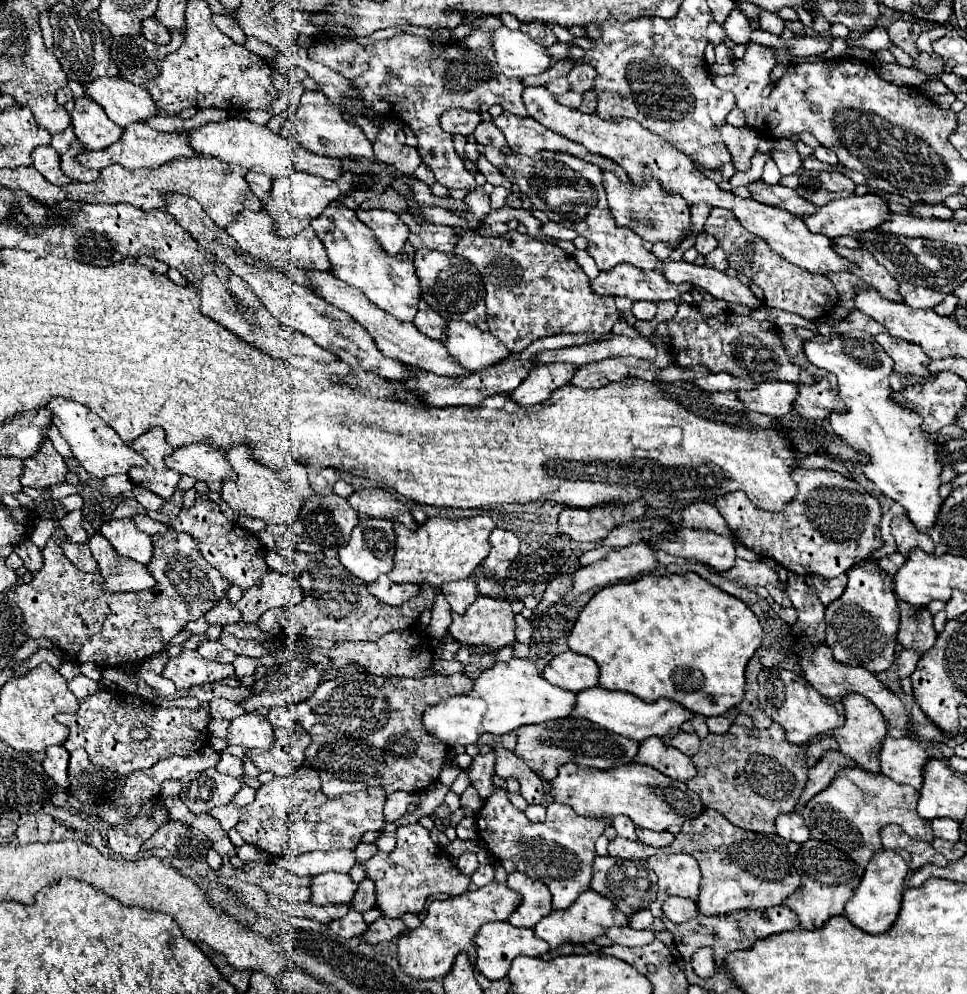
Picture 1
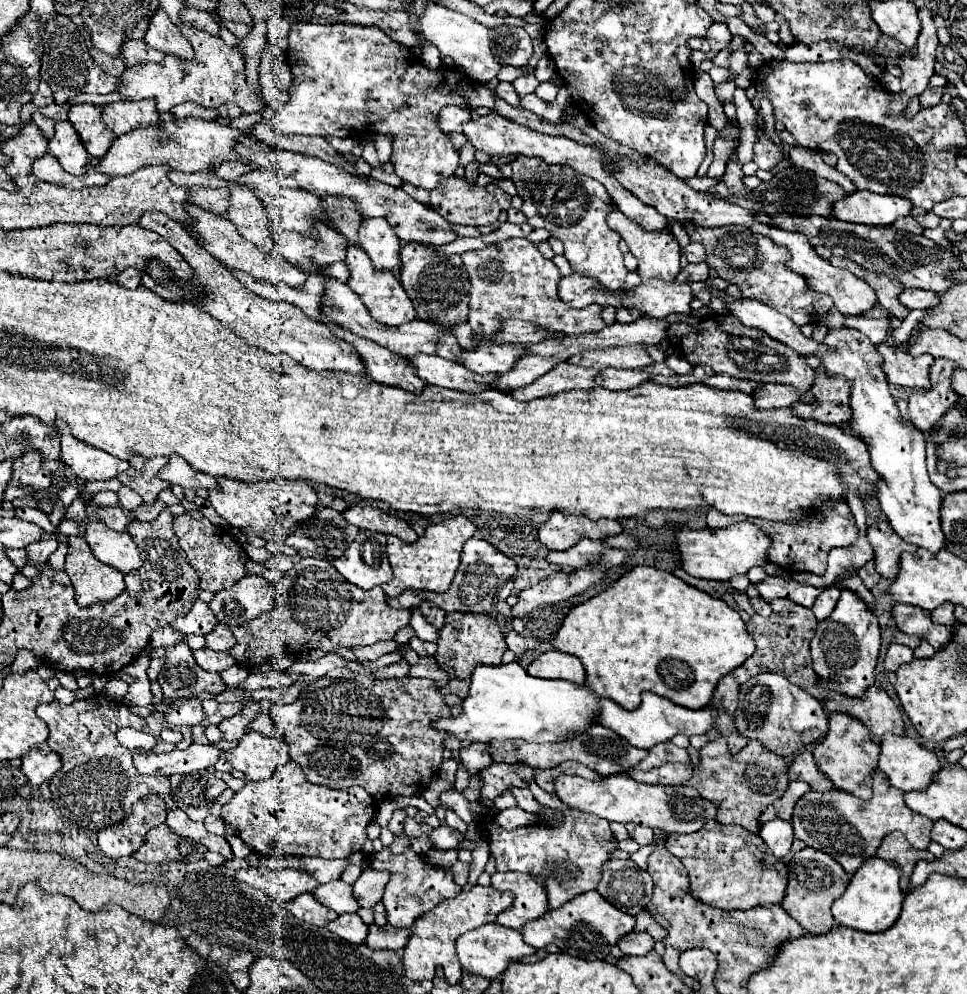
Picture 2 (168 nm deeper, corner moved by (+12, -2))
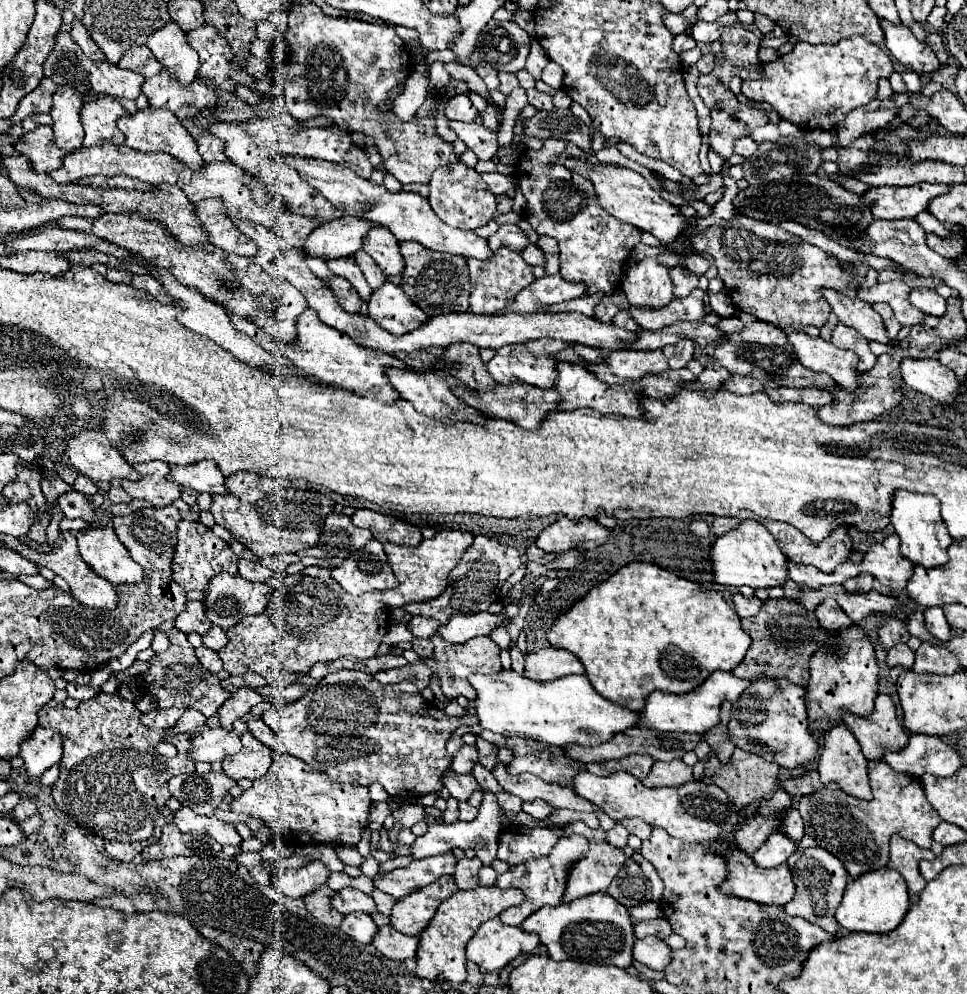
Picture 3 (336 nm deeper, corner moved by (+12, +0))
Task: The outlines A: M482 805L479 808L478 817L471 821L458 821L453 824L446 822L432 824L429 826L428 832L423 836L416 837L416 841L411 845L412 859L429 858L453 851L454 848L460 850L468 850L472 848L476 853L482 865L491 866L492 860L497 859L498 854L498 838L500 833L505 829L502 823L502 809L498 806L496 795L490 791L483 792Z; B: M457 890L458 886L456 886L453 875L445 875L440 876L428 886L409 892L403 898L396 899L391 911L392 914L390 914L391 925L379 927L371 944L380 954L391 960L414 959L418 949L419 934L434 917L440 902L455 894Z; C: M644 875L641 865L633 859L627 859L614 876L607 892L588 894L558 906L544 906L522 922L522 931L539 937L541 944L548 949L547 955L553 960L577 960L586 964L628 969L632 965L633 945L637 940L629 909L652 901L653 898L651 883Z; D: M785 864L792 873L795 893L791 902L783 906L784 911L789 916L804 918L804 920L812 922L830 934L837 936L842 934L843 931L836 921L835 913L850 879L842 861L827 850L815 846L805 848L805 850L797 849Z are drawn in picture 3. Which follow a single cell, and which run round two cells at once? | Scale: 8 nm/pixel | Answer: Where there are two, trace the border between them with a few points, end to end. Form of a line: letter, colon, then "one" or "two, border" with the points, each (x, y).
A: one
B: two, border (391, 924), (397, 931), (418, 937)
C: two, border (607, 892), (617, 901), (628, 909)
D: one

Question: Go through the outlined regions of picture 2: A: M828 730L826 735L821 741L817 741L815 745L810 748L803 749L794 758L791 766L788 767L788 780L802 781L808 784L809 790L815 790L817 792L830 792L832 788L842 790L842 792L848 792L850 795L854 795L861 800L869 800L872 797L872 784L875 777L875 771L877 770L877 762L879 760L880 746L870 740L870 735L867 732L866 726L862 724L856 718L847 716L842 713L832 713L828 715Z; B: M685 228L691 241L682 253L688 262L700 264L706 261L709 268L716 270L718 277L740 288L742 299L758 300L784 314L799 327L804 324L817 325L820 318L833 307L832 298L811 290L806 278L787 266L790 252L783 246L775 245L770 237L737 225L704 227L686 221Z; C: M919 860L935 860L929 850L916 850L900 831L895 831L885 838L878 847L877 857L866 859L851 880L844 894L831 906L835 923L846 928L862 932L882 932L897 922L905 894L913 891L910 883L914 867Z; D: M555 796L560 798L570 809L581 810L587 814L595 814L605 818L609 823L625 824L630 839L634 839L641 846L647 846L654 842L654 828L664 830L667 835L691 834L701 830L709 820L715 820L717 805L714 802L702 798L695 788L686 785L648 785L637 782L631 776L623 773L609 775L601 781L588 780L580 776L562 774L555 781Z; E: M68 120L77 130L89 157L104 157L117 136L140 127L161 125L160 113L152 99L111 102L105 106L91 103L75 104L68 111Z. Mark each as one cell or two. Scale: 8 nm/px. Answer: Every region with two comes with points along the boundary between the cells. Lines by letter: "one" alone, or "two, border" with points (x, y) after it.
A: two, border (810, 748), (818, 770), (835, 786)
B: two, border (690, 241), (697, 241), (704, 248), (705, 260)
C: two, border (877, 857), (890, 861), (898, 867), (901, 873), (899, 885), (904, 894)
D: two, border (625, 825), (633, 822), (646, 825), (652, 829)
E: two, border (103, 106), (101, 119), (117, 135)

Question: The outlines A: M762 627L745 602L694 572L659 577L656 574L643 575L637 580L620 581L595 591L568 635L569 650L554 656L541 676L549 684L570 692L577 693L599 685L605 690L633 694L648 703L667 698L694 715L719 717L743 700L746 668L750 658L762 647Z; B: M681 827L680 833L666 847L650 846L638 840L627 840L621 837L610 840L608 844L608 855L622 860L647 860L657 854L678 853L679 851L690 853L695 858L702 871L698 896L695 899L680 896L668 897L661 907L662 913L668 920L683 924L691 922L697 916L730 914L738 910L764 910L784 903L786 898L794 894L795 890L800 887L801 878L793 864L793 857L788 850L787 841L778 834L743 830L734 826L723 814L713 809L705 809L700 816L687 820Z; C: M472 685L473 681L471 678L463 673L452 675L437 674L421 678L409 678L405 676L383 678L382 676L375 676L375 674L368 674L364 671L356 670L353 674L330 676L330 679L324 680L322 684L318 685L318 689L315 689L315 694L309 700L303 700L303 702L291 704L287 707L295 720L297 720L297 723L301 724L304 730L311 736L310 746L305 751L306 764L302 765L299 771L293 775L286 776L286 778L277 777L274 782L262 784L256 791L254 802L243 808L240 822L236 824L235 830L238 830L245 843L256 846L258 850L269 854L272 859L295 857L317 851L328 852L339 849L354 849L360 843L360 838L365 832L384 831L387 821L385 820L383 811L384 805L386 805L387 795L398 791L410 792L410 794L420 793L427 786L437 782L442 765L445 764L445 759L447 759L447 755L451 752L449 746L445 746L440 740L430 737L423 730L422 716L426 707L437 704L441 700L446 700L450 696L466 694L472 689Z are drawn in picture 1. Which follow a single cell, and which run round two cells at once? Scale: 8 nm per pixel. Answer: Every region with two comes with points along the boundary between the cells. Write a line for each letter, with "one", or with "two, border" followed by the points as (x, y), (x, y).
A: two, border (569, 649), (588, 655), (595, 662), (598, 669), (599, 684)
B: one
C: two, border (306, 764), (316, 772), (321, 789), (331, 797), (370, 786), (378, 786), (387, 794)

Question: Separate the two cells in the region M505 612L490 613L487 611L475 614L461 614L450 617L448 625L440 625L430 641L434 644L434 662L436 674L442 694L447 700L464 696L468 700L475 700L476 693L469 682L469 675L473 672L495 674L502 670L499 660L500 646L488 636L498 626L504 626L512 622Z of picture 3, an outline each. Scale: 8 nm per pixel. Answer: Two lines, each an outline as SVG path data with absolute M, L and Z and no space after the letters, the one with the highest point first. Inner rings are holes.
M487 611L475 614L461 614L450 617L448 625L440 625L436 633L449 644L461 644L478 636L488 636L498 626L512 622L505 612L490 613Z
M435 633L429 638L434 644L434 662L436 663L436 674L442 694L447 700L464 696L468 700L475 700L476 693L469 682L469 675L473 672L483 672L485 674L495 674L502 670L499 660L500 646L490 638L490 636L474 637L461 644L449 644L442 638L441 634Z

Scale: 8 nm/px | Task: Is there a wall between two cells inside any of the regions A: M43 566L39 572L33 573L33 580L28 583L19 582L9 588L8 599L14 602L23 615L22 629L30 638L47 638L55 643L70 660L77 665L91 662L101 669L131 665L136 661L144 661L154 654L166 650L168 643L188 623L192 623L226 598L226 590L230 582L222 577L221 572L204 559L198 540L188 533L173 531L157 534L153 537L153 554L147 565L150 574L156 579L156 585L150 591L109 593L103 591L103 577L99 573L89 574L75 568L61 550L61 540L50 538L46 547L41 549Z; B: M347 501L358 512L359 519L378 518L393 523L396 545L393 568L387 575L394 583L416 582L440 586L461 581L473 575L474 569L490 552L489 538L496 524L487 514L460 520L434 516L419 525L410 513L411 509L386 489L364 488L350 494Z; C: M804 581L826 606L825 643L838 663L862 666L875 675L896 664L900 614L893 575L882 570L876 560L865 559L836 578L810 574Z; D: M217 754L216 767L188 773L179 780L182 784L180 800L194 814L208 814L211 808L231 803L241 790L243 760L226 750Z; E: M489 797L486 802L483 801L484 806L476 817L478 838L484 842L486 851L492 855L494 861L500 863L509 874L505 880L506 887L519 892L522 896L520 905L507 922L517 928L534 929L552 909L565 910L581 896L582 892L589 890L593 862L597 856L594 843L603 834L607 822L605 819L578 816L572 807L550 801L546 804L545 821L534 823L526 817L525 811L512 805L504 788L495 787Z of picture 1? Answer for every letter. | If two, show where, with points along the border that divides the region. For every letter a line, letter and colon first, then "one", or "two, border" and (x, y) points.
A: one
B: two, border (393, 523), (399, 521), (412, 530), (418, 524)
C: two, border (846, 573), (847, 581), (845, 588), (838, 597), (826, 606)
D: two, border (214, 767), (221, 772), (241, 779)
E: two, border (509, 875), (512, 871), (518, 870), (539, 879), (549, 891), (552, 908)

